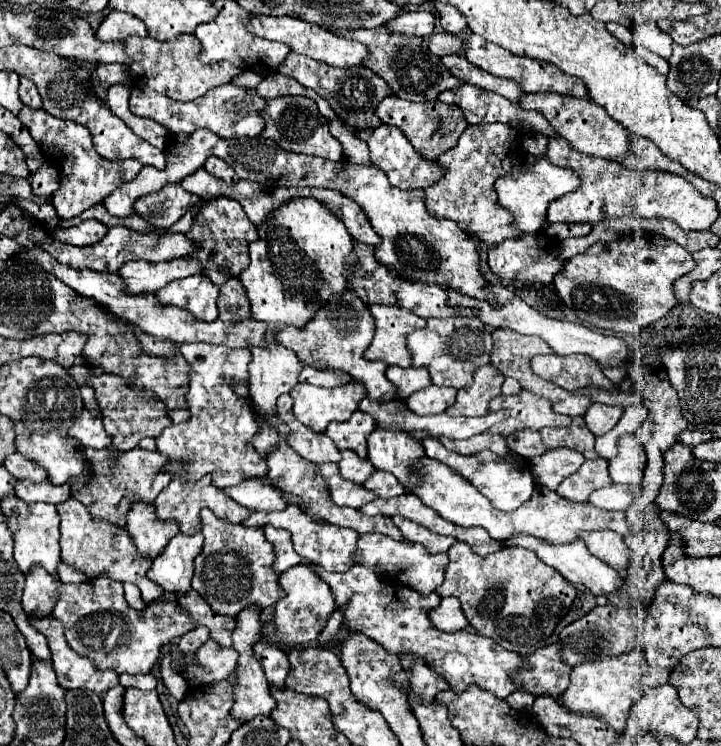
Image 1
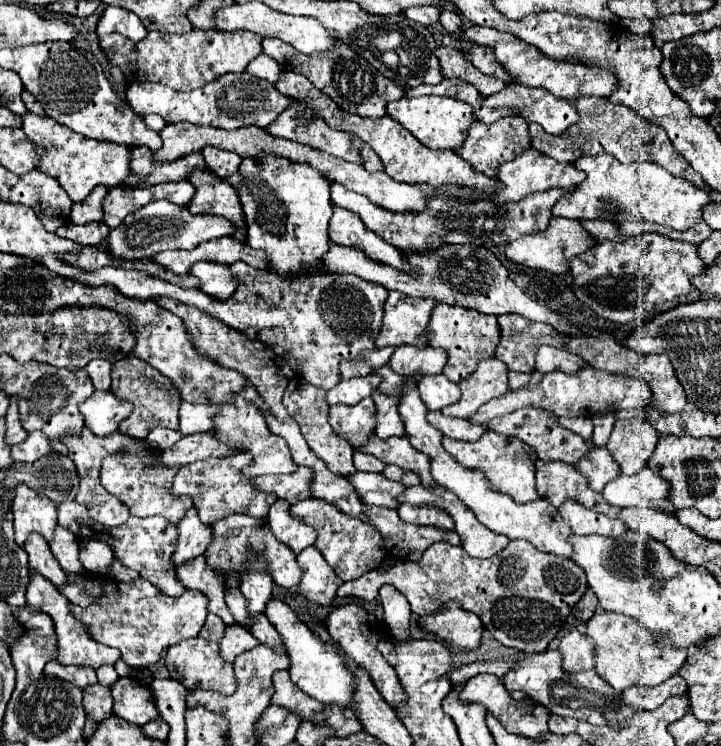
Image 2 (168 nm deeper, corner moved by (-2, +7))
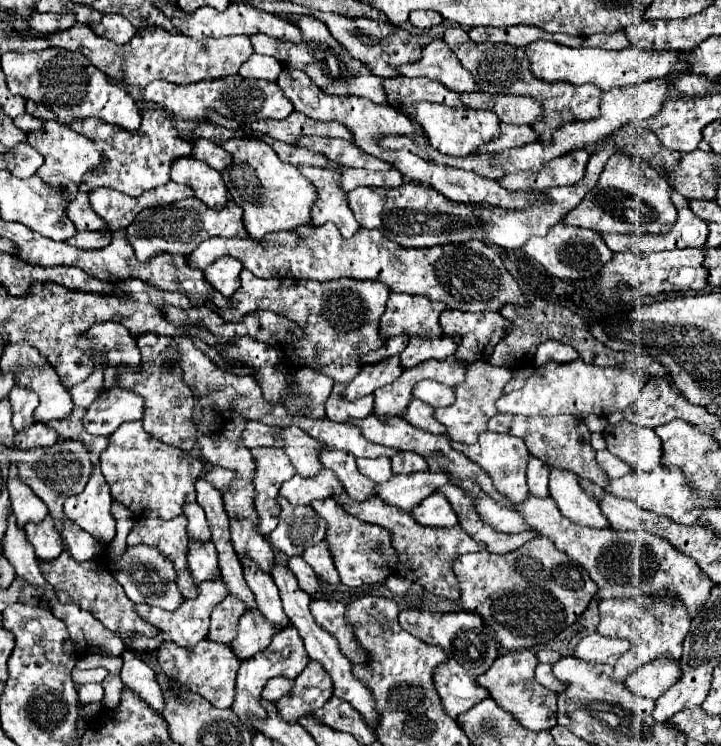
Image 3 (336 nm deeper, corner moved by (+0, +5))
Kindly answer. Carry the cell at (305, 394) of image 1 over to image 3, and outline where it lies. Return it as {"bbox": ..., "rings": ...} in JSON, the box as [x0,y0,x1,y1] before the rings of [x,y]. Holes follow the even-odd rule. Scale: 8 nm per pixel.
{"bbox":[343,355,403,401],"rings":[[[399,355],[377,361],[375,365],[363,365],[361,371],[355,375],[355,379],[347,385],[343,397],[349,401],[355,401],[365,395],[371,395],[375,389],[395,381],[401,375],[401,371],[403,369],[399,365]]]}

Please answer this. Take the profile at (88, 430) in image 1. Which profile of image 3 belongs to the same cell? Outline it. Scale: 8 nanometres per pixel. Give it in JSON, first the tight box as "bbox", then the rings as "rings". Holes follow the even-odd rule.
{"bbox":[83,389,143,437],"rings":[[[129,389],[103,391],[87,409],[83,425],[93,435],[109,437],[121,423],[143,419],[143,397]]]}

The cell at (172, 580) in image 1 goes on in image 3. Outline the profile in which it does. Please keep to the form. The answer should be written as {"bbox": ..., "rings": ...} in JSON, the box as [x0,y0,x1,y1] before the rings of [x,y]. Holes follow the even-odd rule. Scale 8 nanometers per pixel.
{"bbox":[183,503,211,541],"rings":[[[187,503],[183,505],[183,513],[189,519],[189,525],[187,525],[189,537],[197,541],[209,541],[211,533],[209,533],[209,525],[207,525],[203,509],[197,503]]]}

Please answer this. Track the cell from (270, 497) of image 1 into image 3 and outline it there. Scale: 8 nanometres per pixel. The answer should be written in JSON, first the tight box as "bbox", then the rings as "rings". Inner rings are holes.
{"bbox":[281,469,343,505],"rings":[[[323,469],[315,477],[291,477],[281,485],[281,495],[287,497],[293,505],[309,505],[315,499],[327,499],[343,491],[341,481],[331,473],[331,469]]]}

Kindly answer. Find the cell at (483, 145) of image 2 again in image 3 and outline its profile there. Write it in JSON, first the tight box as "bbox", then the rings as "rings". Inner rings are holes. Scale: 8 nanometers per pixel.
{"bbox":[477,123,537,153],"rings":[[[501,123],[501,137],[489,141],[487,145],[483,145],[477,153],[499,153],[503,149],[511,149],[511,147],[523,147],[527,143],[537,141],[537,133],[533,131],[531,125],[505,125]]]}

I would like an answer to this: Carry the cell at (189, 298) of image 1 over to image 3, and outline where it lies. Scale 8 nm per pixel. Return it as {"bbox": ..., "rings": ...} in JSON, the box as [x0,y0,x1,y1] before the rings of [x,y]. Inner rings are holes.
{"bbox":[205,257,243,297],"rings":[[[221,257],[219,261],[215,261],[205,269],[205,277],[219,293],[231,297],[231,293],[235,293],[241,285],[239,283],[241,269],[243,265],[241,261],[235,261],[235,257]]]}

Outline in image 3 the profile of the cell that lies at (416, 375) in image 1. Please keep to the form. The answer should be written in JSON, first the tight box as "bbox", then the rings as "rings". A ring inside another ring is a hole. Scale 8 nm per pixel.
{"bbox":[401,337,459,369],"rings":[[[411,337],[407,349],[401,353],[401,365],[405,369],[415,367],[427,359],[445,359],[449,355],[455,353],[459,345],[459,337],[435,337],[435,339],[427,339],[427,337]]]}

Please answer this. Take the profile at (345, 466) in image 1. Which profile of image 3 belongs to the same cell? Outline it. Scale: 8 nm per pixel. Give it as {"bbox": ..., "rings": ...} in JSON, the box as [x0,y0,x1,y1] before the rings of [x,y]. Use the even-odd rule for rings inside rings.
{"bbox":[357,457,393,483],"rings":[[[377,457],[377,459],[357,459],[357,467],[359,471],[369,477],[375,483],[383,483],[389,481],[393,477],[391,471],[391,459],[387,457]]]}

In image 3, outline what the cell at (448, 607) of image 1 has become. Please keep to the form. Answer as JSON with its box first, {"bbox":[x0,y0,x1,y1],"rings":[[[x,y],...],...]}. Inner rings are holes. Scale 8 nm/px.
{"bbox":[399,607,499,719],"rings":[[[409,607],[399,613],[399,623],[407,633],[415,635],[417,639],[429,645],[437,645],[447,653],[447,661],[435,669],[433,679],[443,701],[443,707],[453,719],[469,711],[473,705],[477,705],[489,695],[487,689],[477,685],[477,677],[483,675],[499,657],[499,645],[495,641],[495,633],[491,633],[491,627],[487,627],[477,613],[471,611],[431,613]]]}

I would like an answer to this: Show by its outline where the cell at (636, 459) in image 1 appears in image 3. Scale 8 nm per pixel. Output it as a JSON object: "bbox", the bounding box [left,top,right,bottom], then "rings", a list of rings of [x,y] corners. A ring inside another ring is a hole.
{"bbox":[603,419,661,471],"rings":[[[621,419],[603,431],[607,449],[627,461],[635,471],[651,471],[661,461],[661,441],[653,429]]]}

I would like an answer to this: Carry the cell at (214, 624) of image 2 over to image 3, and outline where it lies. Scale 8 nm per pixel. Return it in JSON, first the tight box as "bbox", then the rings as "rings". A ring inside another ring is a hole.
{"bbox":[209,595,245,643],"rings":[[[227,595],[211,613],[211,627],[209,627],[209,639],[215,643],[231,643],[237,633],[239,617],[245,613],[243,601],[239,597]]]}

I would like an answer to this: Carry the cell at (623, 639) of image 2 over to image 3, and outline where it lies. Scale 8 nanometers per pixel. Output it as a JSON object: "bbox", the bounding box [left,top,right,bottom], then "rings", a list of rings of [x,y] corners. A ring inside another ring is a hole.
{"bbox":[599,597,691,681],"rings":[[[623,597],[623,599],[607,599],[607,601],[599,601],[599,613],[601,613],[601,623],[599,623],[599,633],[601,635],[607,635],[607,637],[623,637],[623,639],[629,639],[631,641],[631,647],[629,651],[615,663],[615,681],[625,681],[637,667],[653,661],[657,655],[663,655],[663,653],[669,653],[673,659],[679,659],[681,657],[681,651],[683,651],[683,639],[689,631],[689,625],[691,625],[691,615],[687,613],[687,609],[683,609],[683,603],[681,601],[671,601],[671,597],[667,597],[667,601],[653,601],[653,607],[635,599],[631,601],[631,597]]]}

